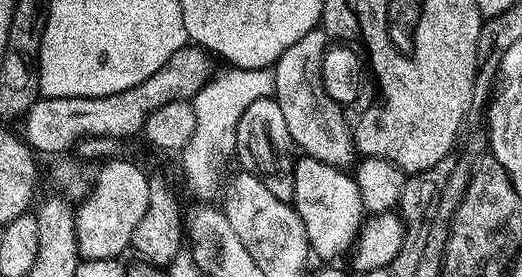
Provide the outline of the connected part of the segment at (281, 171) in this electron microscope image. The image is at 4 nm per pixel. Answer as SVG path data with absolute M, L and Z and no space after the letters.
M269 97L253 101L244 115L239 119L237 158L242 158L241 166L256 176L268 189L268 193L280 197L280 201L290 203L294 197L294 165L296 162L296 146L290 138L288 121L284 121L284 113L280 109L277 98Z

